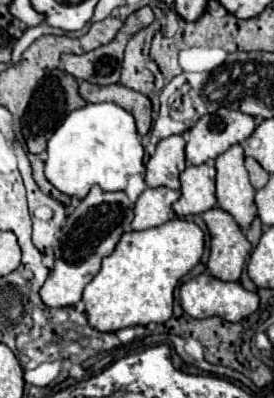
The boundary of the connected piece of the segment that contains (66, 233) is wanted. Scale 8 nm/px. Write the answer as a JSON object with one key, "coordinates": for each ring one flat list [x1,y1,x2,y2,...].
{"coordinates":[[93,187,89,195,81,199,79,207,67,217,59,233,55,245,55,267,39,291,47,307,69,307,81,301,81,293,85,285,99,273,103,257,109,257,117,247,123,235,123,227,131,227,133,207,135,203,125,195,125,191,105,193]]}

